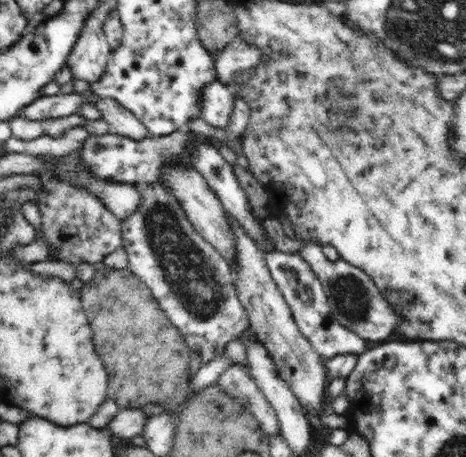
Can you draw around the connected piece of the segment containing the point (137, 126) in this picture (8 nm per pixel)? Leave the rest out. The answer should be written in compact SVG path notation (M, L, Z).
M94 97L92 105L101 111L101 119L110 124L112 133L123 135L130 139L146 139L146 137L150 138L152 136L148 128L115 99Z

